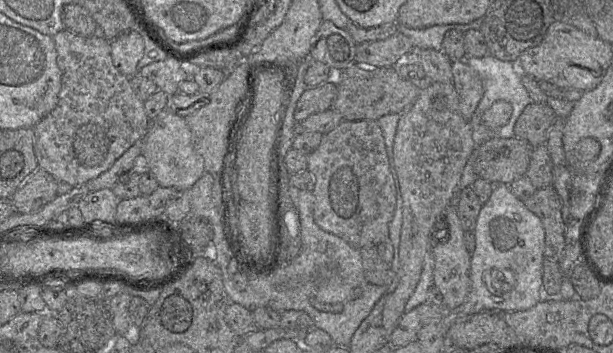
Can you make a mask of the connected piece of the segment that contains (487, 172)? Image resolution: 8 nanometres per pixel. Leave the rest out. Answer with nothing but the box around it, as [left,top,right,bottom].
[469,136,534,184]

